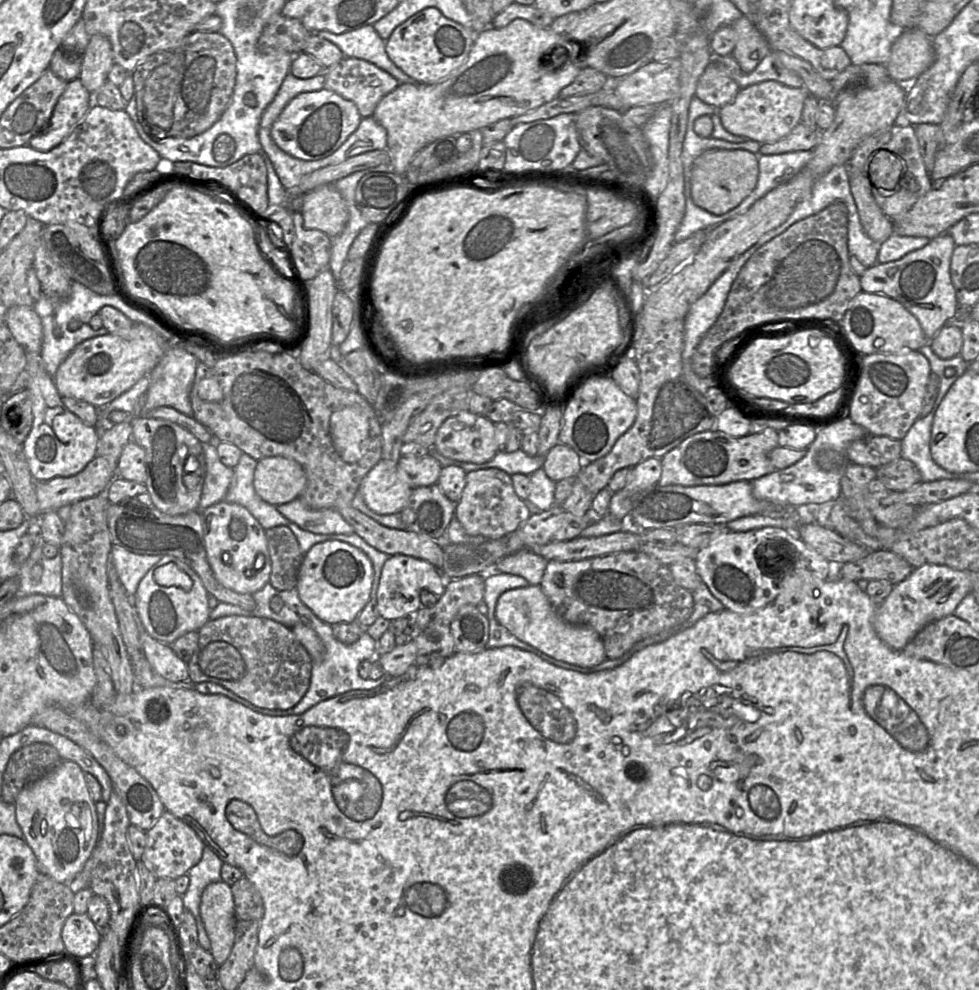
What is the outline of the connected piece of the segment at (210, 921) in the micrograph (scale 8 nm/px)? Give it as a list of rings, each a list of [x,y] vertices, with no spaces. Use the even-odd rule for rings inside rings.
[[[223,881],[206,886],[200,902],[200,917],[210,940],[216,965],[228,958],[235,938],[235,911],[231,886]]]

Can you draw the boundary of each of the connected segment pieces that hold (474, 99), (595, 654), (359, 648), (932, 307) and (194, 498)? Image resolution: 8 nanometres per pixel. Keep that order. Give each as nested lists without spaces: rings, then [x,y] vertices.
[[[518,18],[504,28],[488,27],[475,34],[466,61],[447,78],[435,84],[399,84],[379,101],[372,116],[387,132],[386,150],[391,156],[392,172],[403,176],[413,157],[424,147],[441,138],[458,137],[499,120],[523,115],[557,98],[560,91],[572,83],[584,69],[574,63],[576,49],[579,55],[581,44],[576,46],[576,42],[565,34],[556,33],[550,27],[537,27]]]
[[[528,585],[502,593],[496,605],[496,618],[519,640],[556,660],[582,668],[591,668],[607,658],[599,634],[590,627],[572,625],[564,621],[539,585]]]
[[[285,604],[279,612],[275,612],[272,608],[272,617],[266,617],[268,619],[274,620],[278,623],[281,623],[289,628],[292,628],[298,623],[305,624],[312,628],[322,640],[325,646],[325,657],[321,662],[314,662],[312,666],[312,676],[310,681],[310,686],[304,697],[300,702],[290,709],[268,709],[254,705],[248,700],[236,695],[227,688],[216,684],[214,682],[201,682],[194,684],[195,689],[202,694],[221,694],[224,695],[243,706],[258,712],[260,714],[283,717],[287,715],[297,715],[302,714],[316,704],[327,700],[331,697],[337,696],[339,694],[346,693],[352,690],[369,690],[375,687],[380,686],[392,676],[388,673],[384,673],[382,677],[377,680],[363,679],[358,674],[358,666],[364,660],[370,660],[373,663],[376,662],[377,652],[377,641],[375,641],[368,633],[363,632],[360,638],[353,644],[346,645],[336,639],[333,633],[332,625],[322,621],[308,606],[303,605],[292,605]]]
[[[947,232],[899,260],[876,263],[860,276],[861,289],[864,292],[886,295],[901,303],[916,317],[929,343],[959,307],[950,276],[951,257],[955,247],[953,238]]]
[[[121,410],[111,411],[108,419],[112,424],[129,421],[132,425],[132,440],[145,450],[145,485],[153,506],[169,515],[181,515],[198,510],[206,476],[202,443],[189,431],[168,420],[132,417]]]

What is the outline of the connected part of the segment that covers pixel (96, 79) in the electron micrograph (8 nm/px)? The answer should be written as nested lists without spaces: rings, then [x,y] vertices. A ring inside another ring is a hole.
[[[101,34],[90,37],[84,51],[79,80],[92,94],[101,88],[114,65],[110,41]]]

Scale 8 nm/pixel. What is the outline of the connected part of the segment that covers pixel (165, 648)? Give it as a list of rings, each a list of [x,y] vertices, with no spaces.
[[[137,618],[140,641],[145,657],[153,669],[171,682],[189,680],[187,663],[180,659],[172,650],[170,644],[153,638]]]

